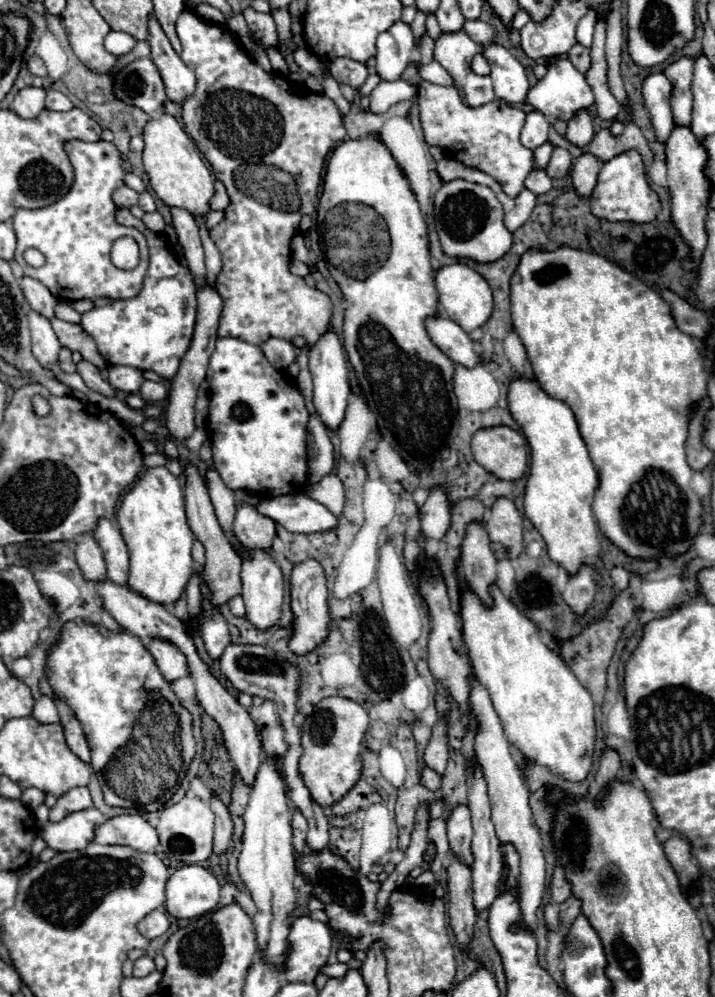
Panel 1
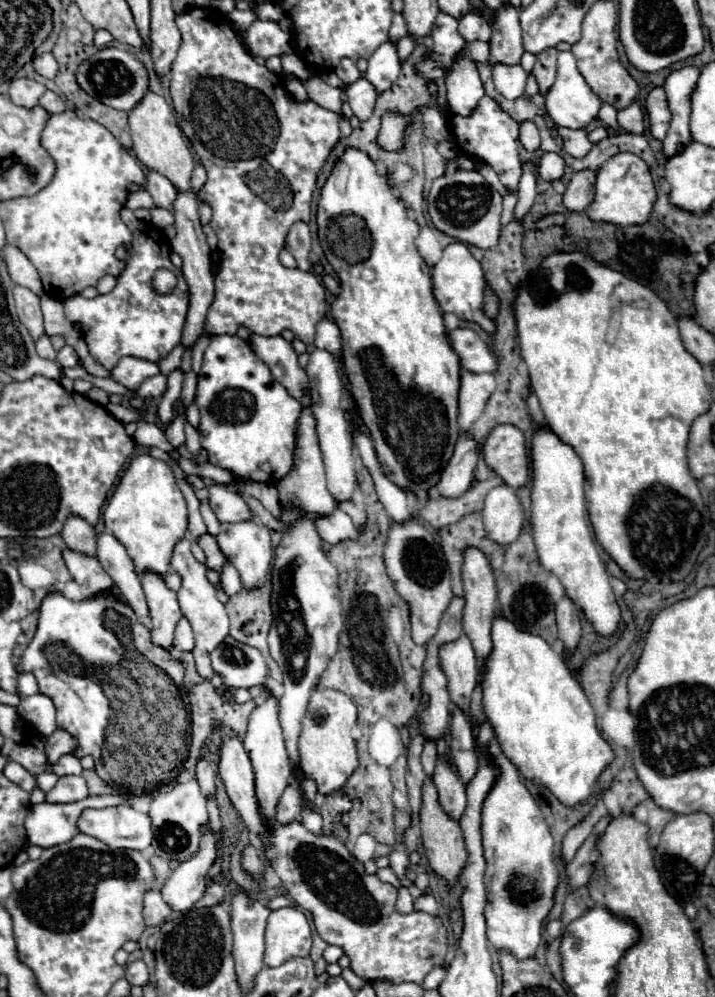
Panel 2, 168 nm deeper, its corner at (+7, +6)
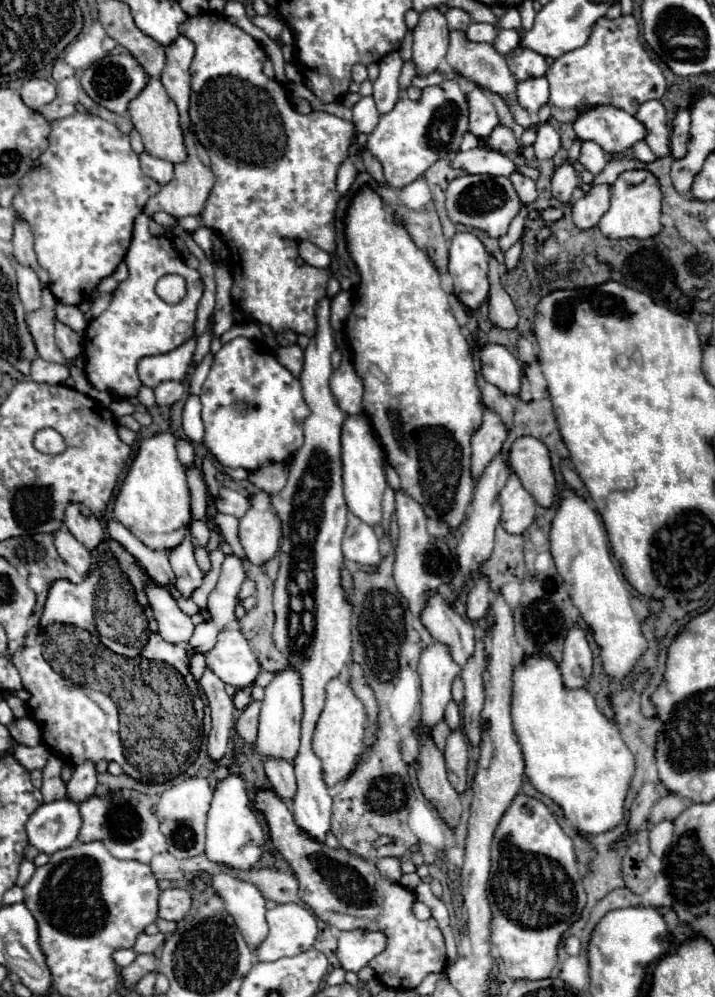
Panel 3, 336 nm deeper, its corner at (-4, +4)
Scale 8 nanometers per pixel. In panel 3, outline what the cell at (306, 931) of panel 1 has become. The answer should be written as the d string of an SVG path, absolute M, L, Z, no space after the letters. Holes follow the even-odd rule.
M278 904L266 912L270 926L268 938L256 950L260 962L272 962L282 956L298 956L316 942L316 918L298 904Z

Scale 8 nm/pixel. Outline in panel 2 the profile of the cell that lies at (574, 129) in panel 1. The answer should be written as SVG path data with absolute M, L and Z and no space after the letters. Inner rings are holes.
M559 128L559 136L563 138L565 146L563 150L573 156L573 158L583 158L591 150L591 142L587 140L585 130L569 130L569 128Z

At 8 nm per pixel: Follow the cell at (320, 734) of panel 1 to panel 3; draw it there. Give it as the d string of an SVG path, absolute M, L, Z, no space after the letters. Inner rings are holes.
M340 678L330 680L326 686L326 706L318 718L312 738L312 750L322 762L324 782L328 786L346 780L356 768L358 758L364 752L364 720L366 720L364 704L358 700L352 688Z

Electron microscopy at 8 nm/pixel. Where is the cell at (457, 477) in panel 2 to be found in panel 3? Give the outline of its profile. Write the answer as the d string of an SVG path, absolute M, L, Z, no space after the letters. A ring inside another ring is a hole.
M484 410L482 426L472 436L472 480L480 480L484 468L492 462L492 458L500 452L506 440L506 428L502 426L498 414L492 410Z

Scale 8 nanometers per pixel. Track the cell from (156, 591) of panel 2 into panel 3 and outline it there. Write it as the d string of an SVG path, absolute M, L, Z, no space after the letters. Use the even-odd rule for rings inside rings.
M116 520L108 522L108 532L116 542L120 542L124 546L124 550L128 550L134 558L138 558L144 564L150 578L176 600L176 604L182 612L186 612L189 616L198 612L198 606L176 588L176 574L170 568L166 552L156 552L156 550L146 548L140 540L136 540L136 536L132 536L132 532L128 532L128 528L124 528Z

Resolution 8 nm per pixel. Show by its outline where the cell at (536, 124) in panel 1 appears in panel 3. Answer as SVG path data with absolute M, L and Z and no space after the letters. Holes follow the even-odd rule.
M546 122L540 126L538 130L538 138L534 142L534 152L536 152L536 158L538 160L548 160L556 154L556 150L560 148L560 136L558 136L558 130Z

